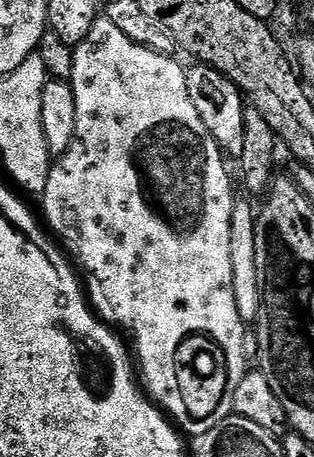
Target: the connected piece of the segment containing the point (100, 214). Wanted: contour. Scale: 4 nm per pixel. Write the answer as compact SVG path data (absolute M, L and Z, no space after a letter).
M107 16L96 19L94 28L90 28L90 36L82 40L82 44L74 47L74 72L71 76L74 88L74 109L78 111L78 120L74 120L74 140L70 140L70 148L59 155L51 163L46 188L42 195L44 201L44 218L48 221L47 229L57 234L69 251L76 250L84 270L92 279L86 282L87 289L92 289L90 298L95 313L105 323L117 322L124 330L132 333L136 341L136 354L140 357L138 370L144 373L143 385L172 413L171 421L185 435L199 436L205 434L214 424L232 413L234 388L238 388L242 376L246 373L244 366L244 330L246 324L238 316L238 306L234 304L233 273L230 272L230 216L232 215L232 178L224 167L226 161L219 144L210 136L206 124L202 124L202 116L198 116L198 108L190 100L190 92L186 92L186 70L175 62L175 57L159 54L156 50L146 48L130 36L126 36L116 25L110 24Z

